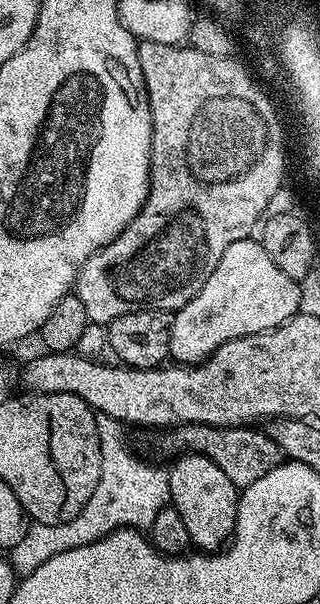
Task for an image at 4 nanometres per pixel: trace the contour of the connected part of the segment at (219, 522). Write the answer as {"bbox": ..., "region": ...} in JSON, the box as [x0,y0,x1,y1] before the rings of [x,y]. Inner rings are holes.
{"bbox":[167,454,240,554],"region":[[[183,454],[175,465],[170,465],[167,477],[171,495],[170,507],[181,514],[189,530],[192,545],[207,554],[220,551],[235,531],[240,489],[229,482],[229,478],[225,478],[225,473],[221,466],[217,466],[217,462],[194,454]]]}

